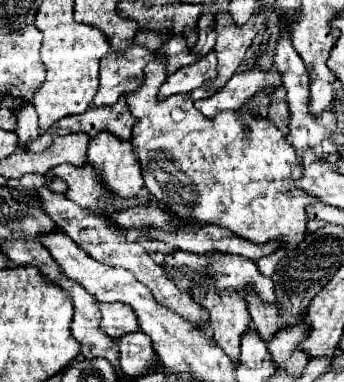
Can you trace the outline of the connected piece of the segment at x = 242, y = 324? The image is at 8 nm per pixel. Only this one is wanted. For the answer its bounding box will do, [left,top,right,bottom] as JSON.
[199,294,251,360]

